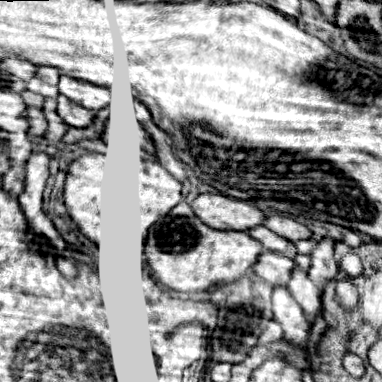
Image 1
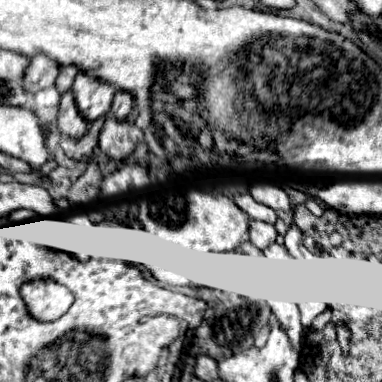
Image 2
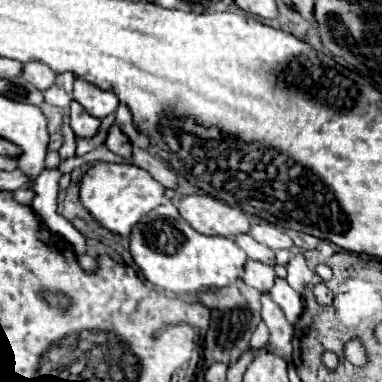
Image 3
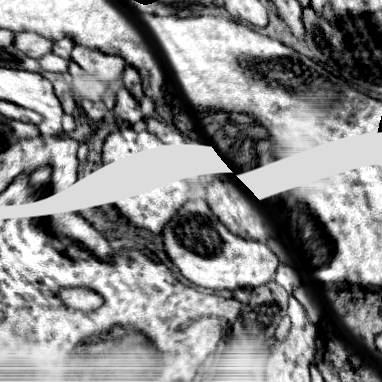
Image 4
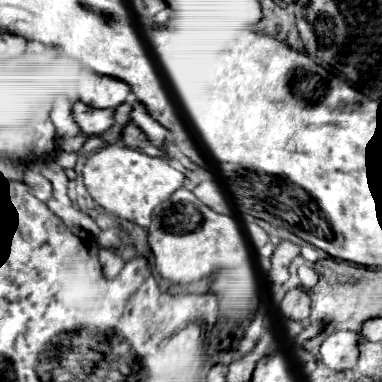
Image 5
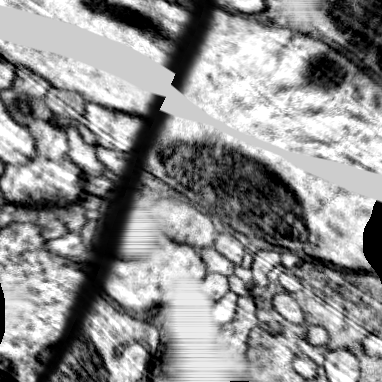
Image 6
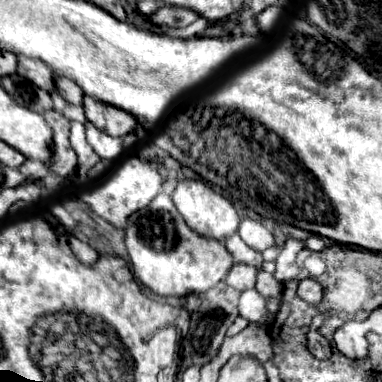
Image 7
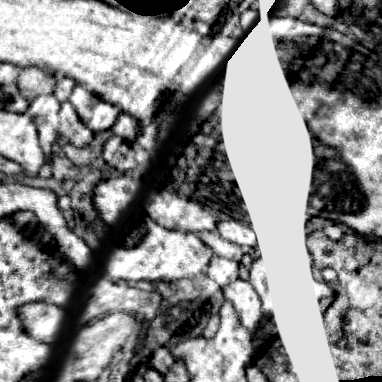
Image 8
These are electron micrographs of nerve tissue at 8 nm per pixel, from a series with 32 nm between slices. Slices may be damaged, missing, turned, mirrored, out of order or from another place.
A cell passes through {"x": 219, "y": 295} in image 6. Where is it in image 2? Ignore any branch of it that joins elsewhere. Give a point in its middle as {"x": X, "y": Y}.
{"x": 260, "y": 235}

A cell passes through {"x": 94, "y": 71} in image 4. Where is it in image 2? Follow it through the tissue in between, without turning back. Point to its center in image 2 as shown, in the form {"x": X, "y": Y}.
{"x": 96, "y": 100}

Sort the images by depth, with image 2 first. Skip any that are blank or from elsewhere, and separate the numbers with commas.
2, 8, 4, 3, 1, 7, 5, 6

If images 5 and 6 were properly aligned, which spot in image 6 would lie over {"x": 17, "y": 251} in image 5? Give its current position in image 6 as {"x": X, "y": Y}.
{"x": 8, "y": 275}

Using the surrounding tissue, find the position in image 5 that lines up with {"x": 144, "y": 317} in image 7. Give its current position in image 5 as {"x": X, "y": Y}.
{"x": 160, "y": 319}

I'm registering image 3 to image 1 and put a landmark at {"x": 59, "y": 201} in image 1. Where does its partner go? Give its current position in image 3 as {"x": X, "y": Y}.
{"x": 74, "y": 204}

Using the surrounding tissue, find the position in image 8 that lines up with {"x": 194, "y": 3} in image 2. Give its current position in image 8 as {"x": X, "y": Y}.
{"x": 196, "y": 30}

